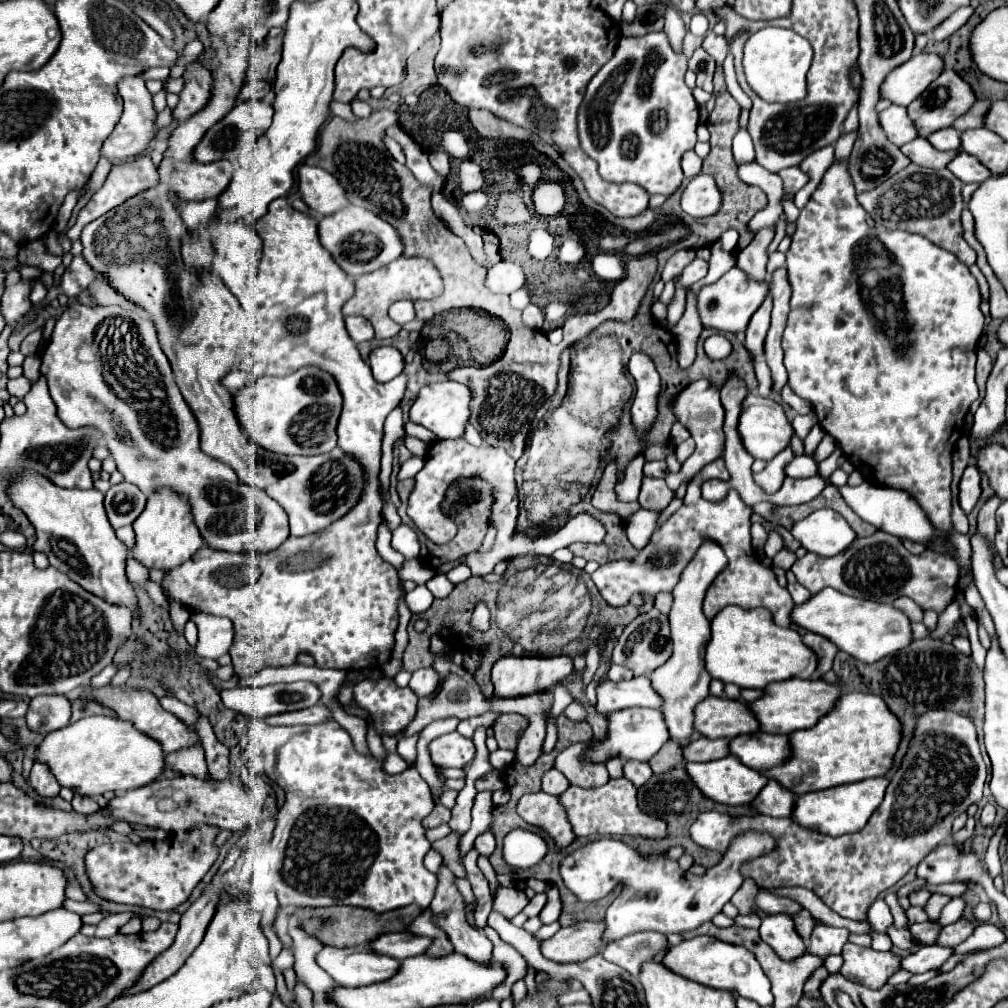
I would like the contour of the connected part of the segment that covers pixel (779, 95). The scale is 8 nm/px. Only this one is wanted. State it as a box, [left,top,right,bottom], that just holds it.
[744,28,813,102]

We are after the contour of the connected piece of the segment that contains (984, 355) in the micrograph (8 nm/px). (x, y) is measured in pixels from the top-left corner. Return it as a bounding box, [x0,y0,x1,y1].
[970,348,992,412]

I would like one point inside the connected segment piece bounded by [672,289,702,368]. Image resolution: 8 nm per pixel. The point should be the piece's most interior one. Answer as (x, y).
(687, 331)

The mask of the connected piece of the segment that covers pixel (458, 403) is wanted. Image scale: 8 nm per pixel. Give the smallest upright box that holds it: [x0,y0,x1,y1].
[410,380,470,438]

